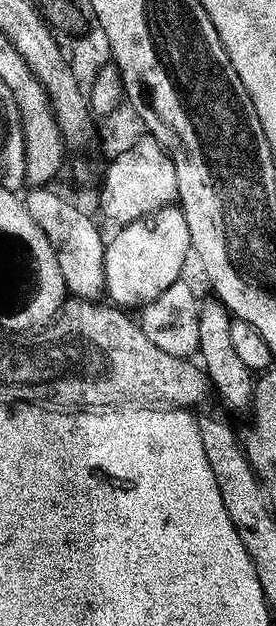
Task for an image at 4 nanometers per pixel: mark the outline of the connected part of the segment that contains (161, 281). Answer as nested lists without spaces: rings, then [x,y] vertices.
[[[180,208],[159,210],[148,218],[121,227],[118,235],[106,243],[104,276],[106,277],[105,297],[115,307],[127,312],[138,312],[151,306],[168,288],[172,288],[183,277],[186,257],[191,257],[188,222]]]

